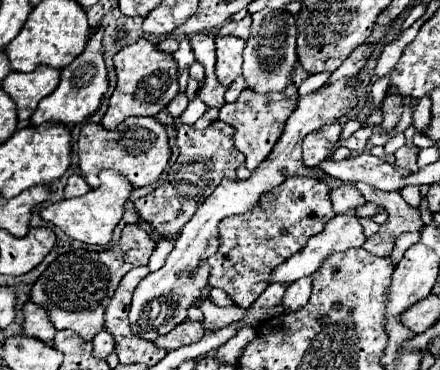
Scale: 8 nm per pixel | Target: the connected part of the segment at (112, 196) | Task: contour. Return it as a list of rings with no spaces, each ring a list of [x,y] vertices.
[[[103,170],[99,174],[99,180],[101,180],[99,188],[93,188],[83,196],[61,200],[57,204],[43,208],[41,218],[51,222],[53,226],[61,228],[73,240],[79,240],[85,244],[95,244],[95,246],[105,246],[111,240],[113,228],[117,226],[117,222],[123,216],[123,204],[129,198],[133,188],[131,188],[131,184],[127,184],[127,180],[123,180],[117,172],[111,172],[111,170]]]

